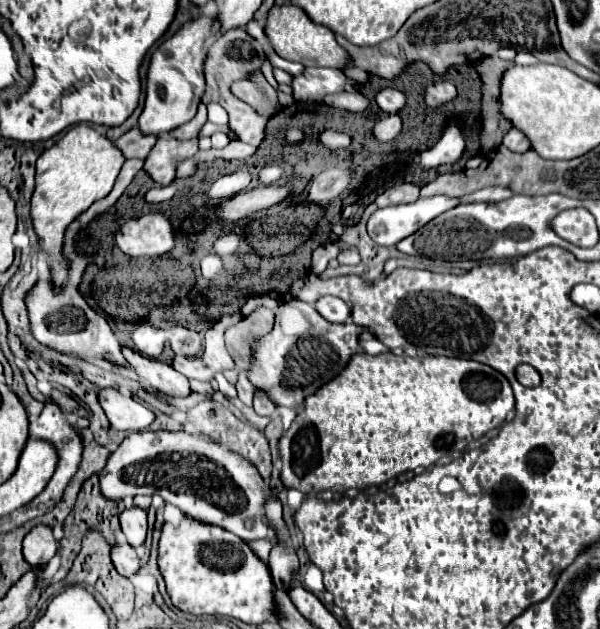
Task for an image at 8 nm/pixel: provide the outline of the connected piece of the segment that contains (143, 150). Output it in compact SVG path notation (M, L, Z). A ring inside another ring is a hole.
M133 127L127 133L123 133L115 143L123 149L125 157L131 159L131 157L147 157L155 141L157 141L155 135L145 135L137 127Z

